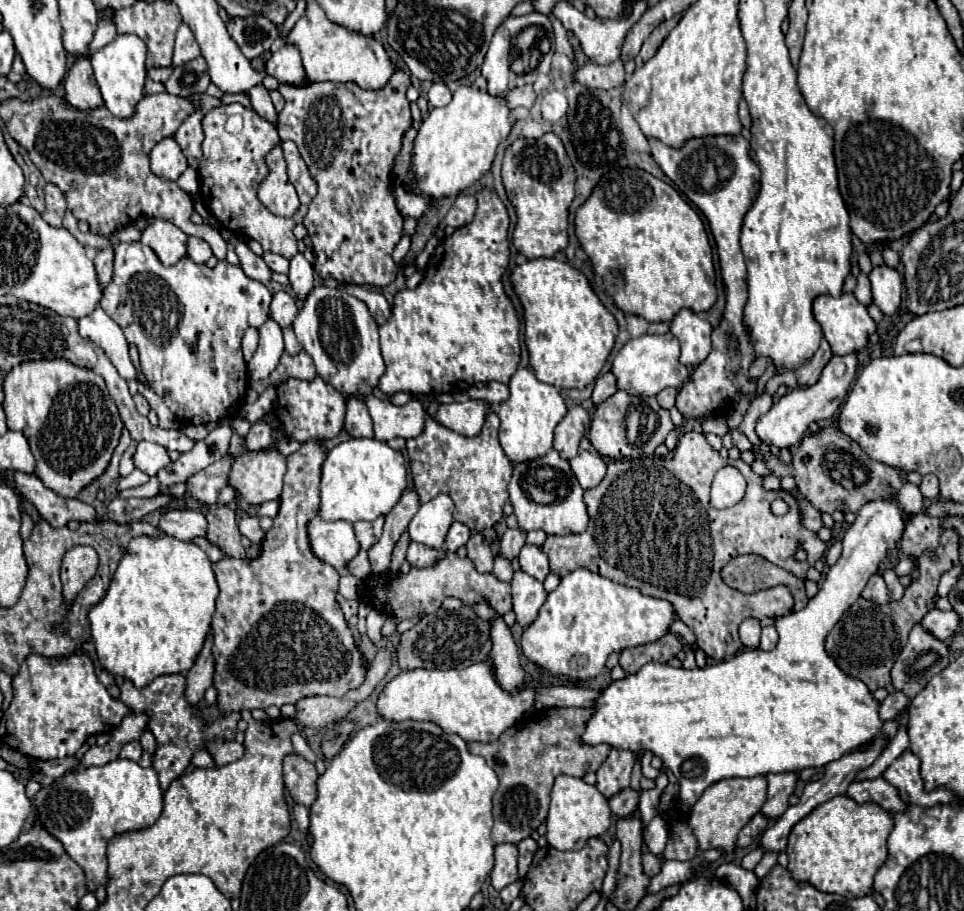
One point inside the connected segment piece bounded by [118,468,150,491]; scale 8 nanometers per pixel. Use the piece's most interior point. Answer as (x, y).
(136, 478)

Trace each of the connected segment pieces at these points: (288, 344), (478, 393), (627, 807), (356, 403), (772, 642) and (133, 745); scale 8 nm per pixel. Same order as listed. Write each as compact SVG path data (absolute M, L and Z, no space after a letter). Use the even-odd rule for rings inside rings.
M291 327L285 329L285 331L283 331L283 337L285 337L285 351L287 351L289 355L297 355L297 353L301 351L301 347L299 347L299 343L297 343L297 337L295 337L293 329L291 329Z
M491 381L481 389L475 387L475 399L483 399L483 401L487 401L491 405L499 405L507 397L509 397L509 387L503 385L503 383L497 383L497 381Z
M627 787L627 789L623 789L621 793L617 793L615 797L609 799L611 811L613 811L617 817L625 817L625 815L629 815L633 809L637 809L639 797L641 797L641 791L635 791L635 789Z
M355 397L347 399L345 431L351 437L373 437L373 421L371 421L371 415L367 411L367 405Z
M763 627L763 633L761 633L761 649L763 651L769 651L769 649L773 649L775 645L777 645L777 631L775 631L775 627Z
M129 741L129 743L125 743L125 745L121 747L121 755L119 755L119 757L131 759L131 761L139 761L141 753L143 753L143 751L141 751L139 741Z

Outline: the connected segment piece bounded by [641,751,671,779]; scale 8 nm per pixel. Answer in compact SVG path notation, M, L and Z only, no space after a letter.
M647 751L644 753L641 764L642 764L642 774L644 777L647 777L649 779L656 779L659 777L661 774L666 774L671 773L669 769L665 767L665 771L659 771L659 769L655 769L651 767L651 760L654 757L653 753L650 751Z

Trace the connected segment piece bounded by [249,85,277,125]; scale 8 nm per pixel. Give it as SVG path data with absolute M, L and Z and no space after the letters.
M255 85L251 91L249 91L249 99L253 103L253 109L265 117L269 123L277 125L277 111L271 103L271 97L269 97L269 91L263 87L263 85Z

